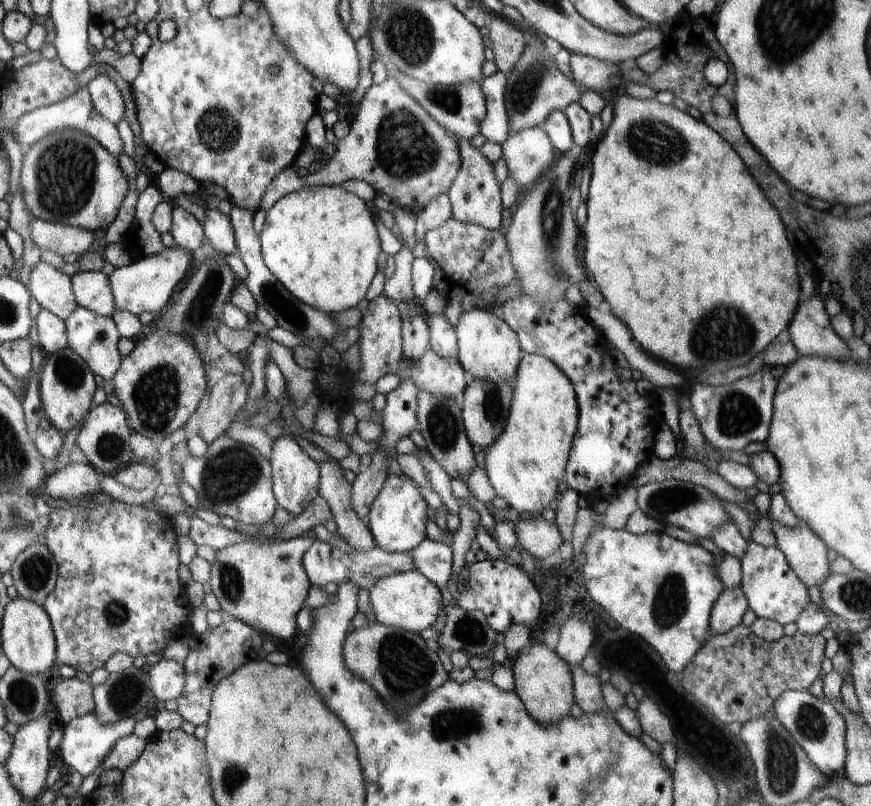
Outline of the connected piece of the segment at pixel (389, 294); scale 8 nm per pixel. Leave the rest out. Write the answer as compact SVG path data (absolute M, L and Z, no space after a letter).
M406 245L394 255L394 272L384 286L383 296L396 302L412 302L415 298L414 286L412 286L414 259L412 249Z

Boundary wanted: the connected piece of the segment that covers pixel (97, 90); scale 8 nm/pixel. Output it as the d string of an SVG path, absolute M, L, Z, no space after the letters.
M104 70L87 84L88 92L94 108L108 122L117 125L124 117L125 103L121 91Z

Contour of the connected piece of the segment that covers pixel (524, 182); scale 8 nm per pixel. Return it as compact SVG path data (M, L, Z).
M540 127L513 132L501 148L508 166L507 176L514 178L522 193L549 170L557 157L550 137Z

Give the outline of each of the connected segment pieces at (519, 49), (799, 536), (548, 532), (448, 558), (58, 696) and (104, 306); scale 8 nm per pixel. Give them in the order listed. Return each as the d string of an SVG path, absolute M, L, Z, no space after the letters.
M490 14L487 28L489 36L486 41L494 53L494 64L498 71L508 76L524 52L526 45L524 36L508 20L500 18L499 15L495 16L495 14Z
M771 520L771 527L776 535L777 547L784 553L788 564L792 570L799 576L804 586L810 588L819 587L831 574L831 566L828 561L828 547L826 543L812 532L812 529L806 524L802 524L796 528L790 528L783 524Z
M533 516L523 517L516 524L515 534L519 546L530 553L535 560L544 560L559 550L563 540L553 517Z
M426 538L410 552L410 556L414 560L416 571L440 588L444 613L448 613L454 607L452 595L446 588L446 583L452 574L452 548L444 543L433 542Z
M77 678L63 679L51 697L65 723L93 713L95 708L93 686Z
M82 271L71 277L73 294L79 307L99 316L113 316L116 302L110 290L108 276L101 271Z

